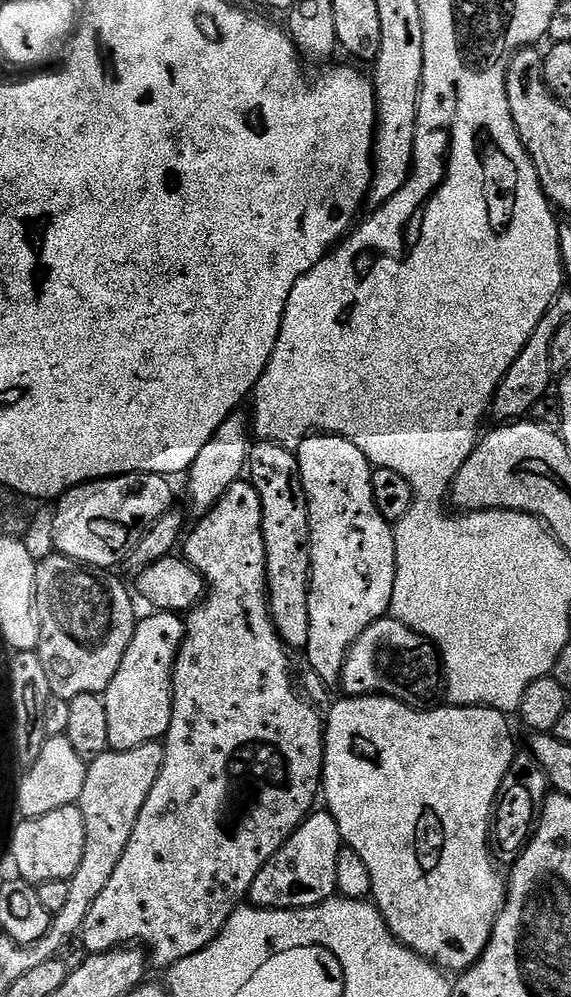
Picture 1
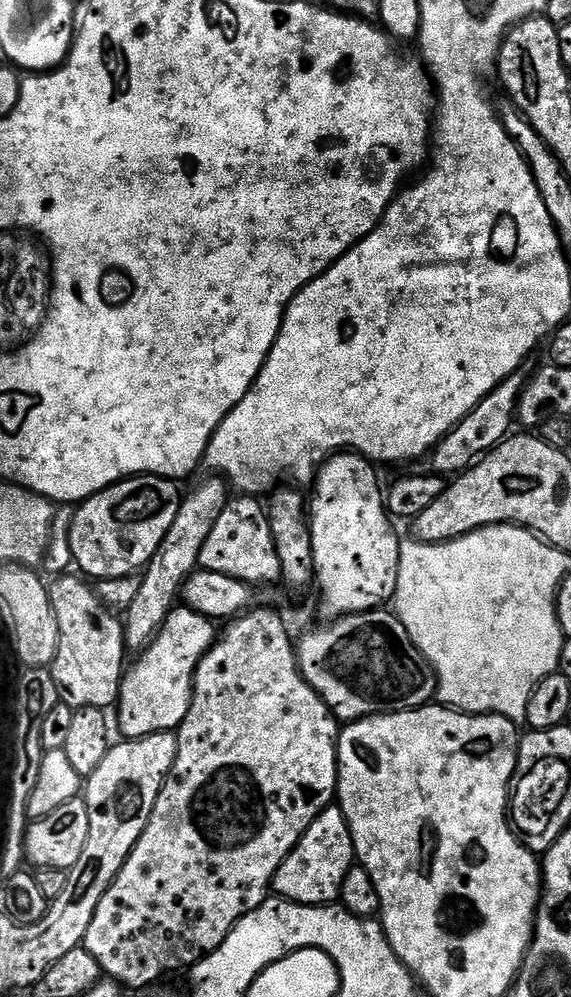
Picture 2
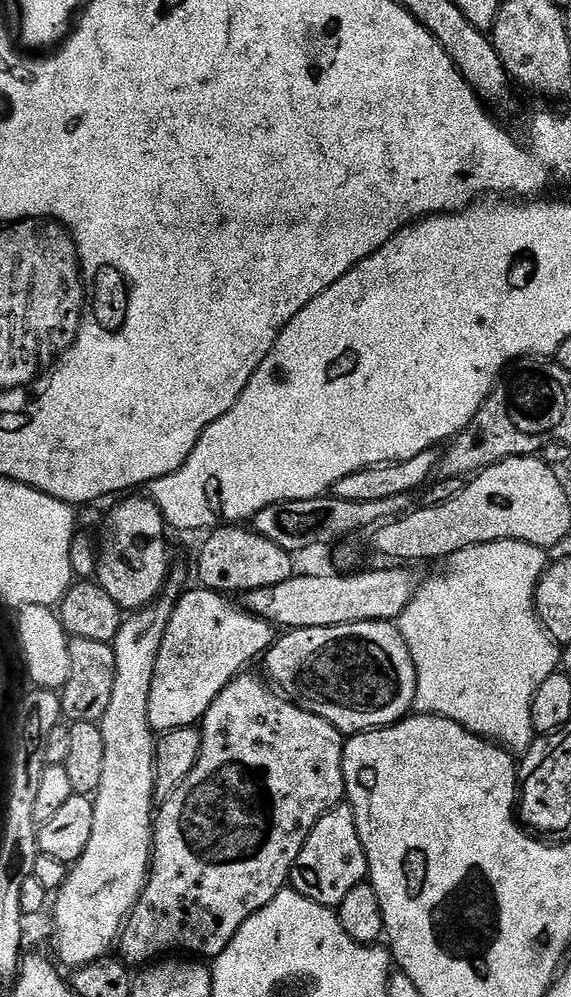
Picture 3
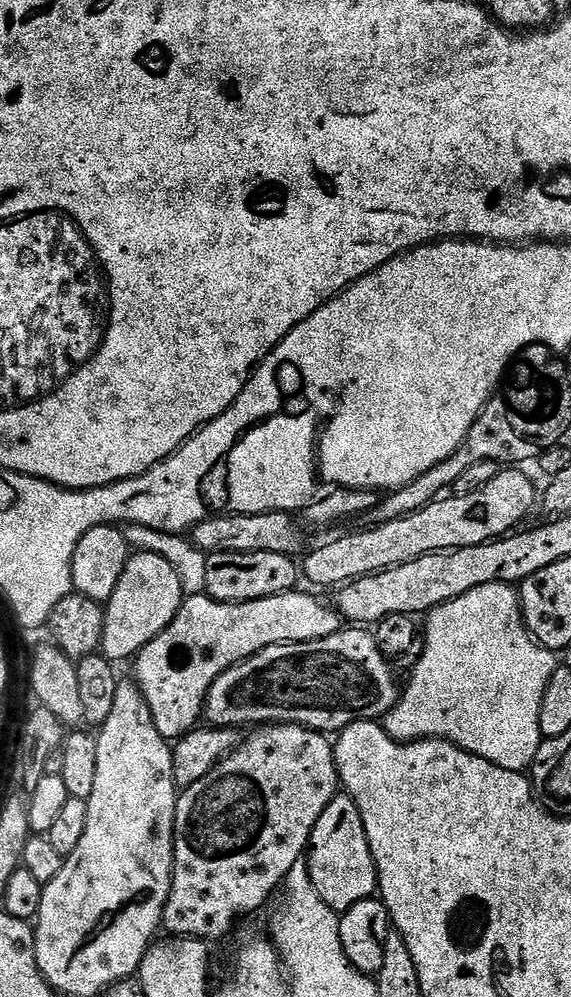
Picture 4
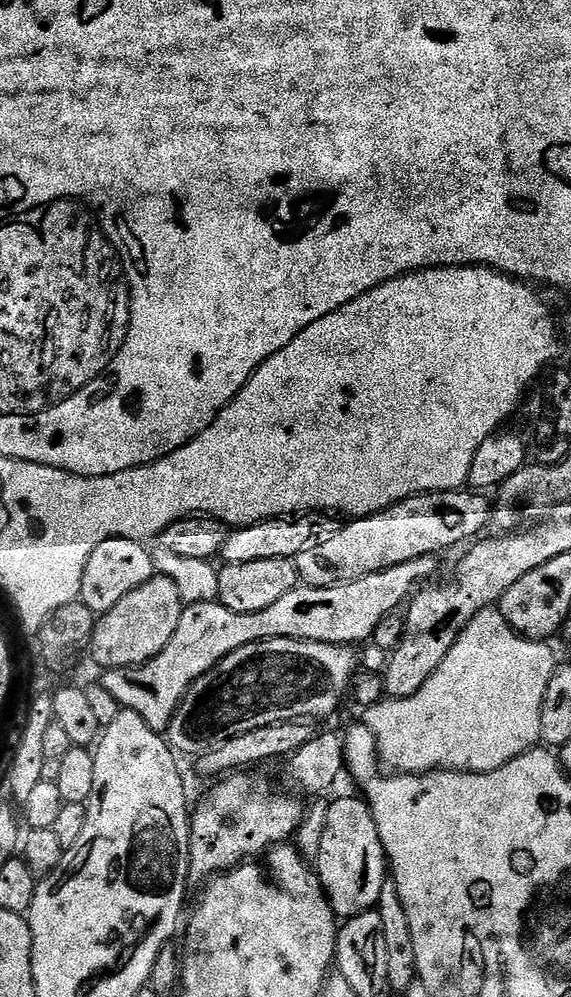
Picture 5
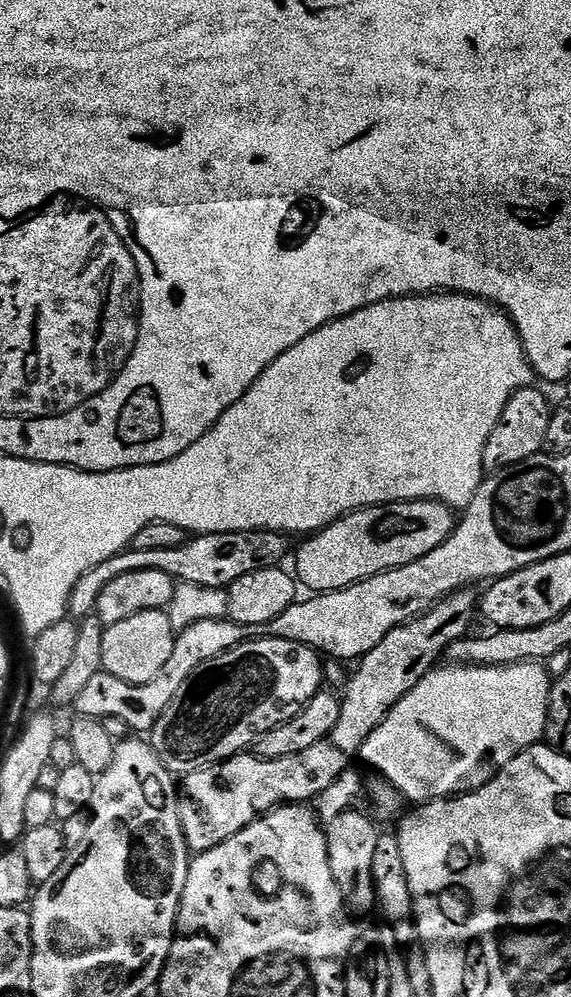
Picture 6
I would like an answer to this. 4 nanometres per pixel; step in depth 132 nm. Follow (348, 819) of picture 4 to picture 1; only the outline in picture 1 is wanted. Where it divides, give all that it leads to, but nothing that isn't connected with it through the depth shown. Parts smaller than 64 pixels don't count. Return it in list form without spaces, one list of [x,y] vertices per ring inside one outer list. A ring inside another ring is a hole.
[[[326,810],[313,811],[295,834],[258,870],[248,896],[258,908],[309,908],[337,895],[338,854],[342,847],[338,822]]]

